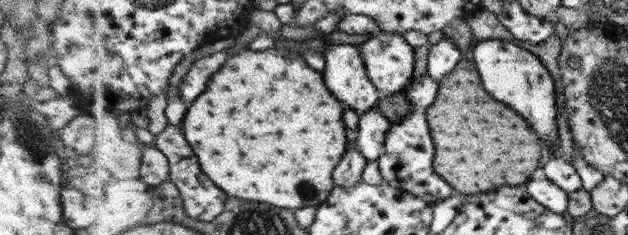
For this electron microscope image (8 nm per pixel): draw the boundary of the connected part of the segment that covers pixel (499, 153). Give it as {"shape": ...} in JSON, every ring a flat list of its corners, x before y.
{"shape":[[467,58,460,59,454,70,440,81,440,92,426,116,432,140,438,142,438,162,434,166,462,194,496,190,504,184,524,184,540,166,542,144,536,132,520,114,494,100,482,88,476,64]]}

